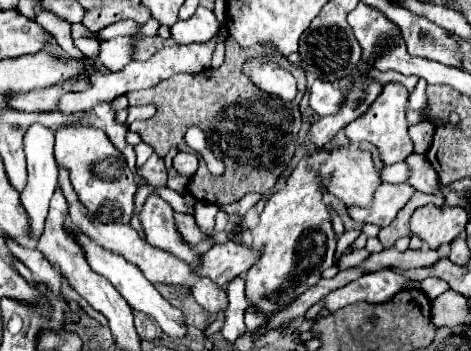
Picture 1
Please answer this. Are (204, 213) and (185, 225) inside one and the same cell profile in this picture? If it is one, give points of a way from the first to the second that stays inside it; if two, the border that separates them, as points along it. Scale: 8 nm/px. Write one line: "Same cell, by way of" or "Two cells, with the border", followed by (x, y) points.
Two cells, with the border (193, 215), (199, 232), (208, 236), (209, 240)

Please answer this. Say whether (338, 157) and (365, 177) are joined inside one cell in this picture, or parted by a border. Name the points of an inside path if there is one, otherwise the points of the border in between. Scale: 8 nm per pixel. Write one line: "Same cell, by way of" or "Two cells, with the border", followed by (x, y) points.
Same cell, by way of (354, 167)

